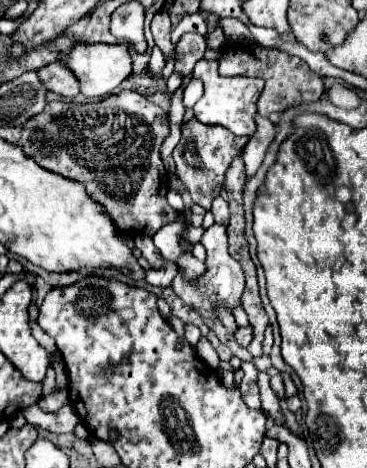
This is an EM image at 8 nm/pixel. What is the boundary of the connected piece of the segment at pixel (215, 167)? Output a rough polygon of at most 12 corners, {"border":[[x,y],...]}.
{"border":[[181,125],[175,175],[209,209],[249,137]]}

